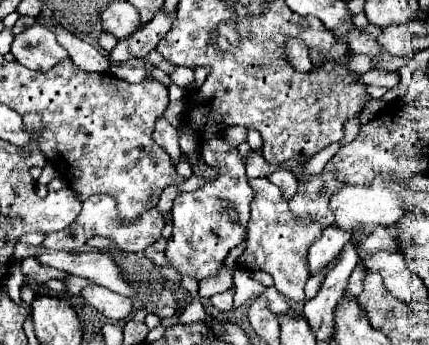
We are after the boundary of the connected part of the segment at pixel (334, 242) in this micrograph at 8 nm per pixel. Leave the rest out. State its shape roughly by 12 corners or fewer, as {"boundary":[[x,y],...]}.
{"boundary":[[331,225],[309,247],[309,273],[317,275],[353,235]]}

